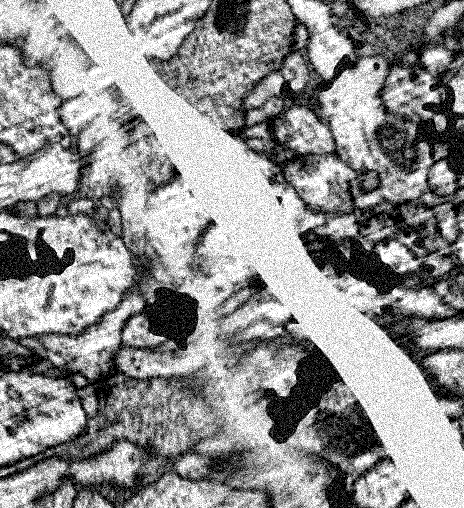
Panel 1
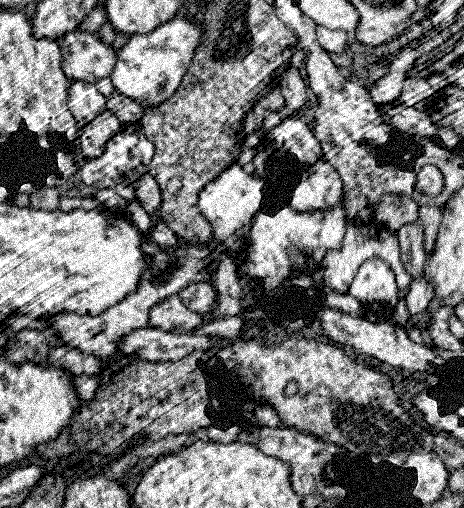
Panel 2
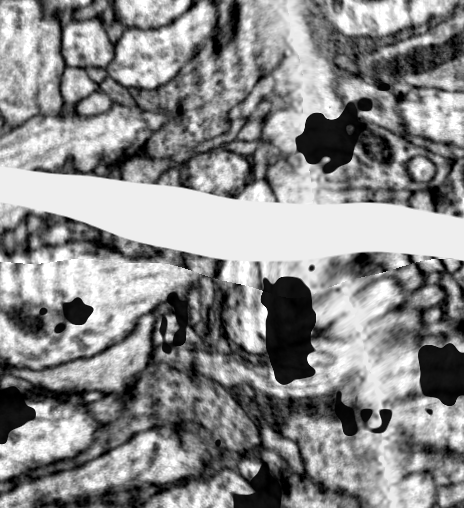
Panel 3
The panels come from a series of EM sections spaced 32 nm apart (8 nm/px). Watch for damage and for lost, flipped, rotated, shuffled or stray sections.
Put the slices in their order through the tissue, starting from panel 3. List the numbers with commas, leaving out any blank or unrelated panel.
3, 1, 2

